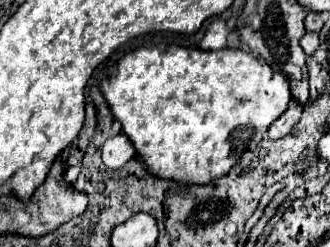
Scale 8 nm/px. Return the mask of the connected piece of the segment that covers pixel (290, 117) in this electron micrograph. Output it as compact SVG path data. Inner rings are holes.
M292 98L290 108L278 120L274 120L274 124L268 128L268 138L272 140L284 138L294 128L294 124L300 120L300 114L302 114L302 106Z

